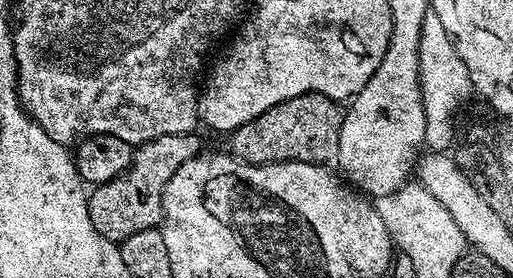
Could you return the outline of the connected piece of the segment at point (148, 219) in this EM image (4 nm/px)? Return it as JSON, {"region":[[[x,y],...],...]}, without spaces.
{"region":[[[199,132],[179,133],[178,135],[162,135],[153,141],[146,141],[133,152],[132,163],[128,171],[118,179],[105,185],[95,186],[88,195],[88,210],[94,227],[98,227],[98,235],[106,235],[106,239],[122,242],[139,233],[147,233],[157,228],[164,219],[164,192],[166,183],[174,179],[174,175],[187,161],[194,159],[202,151]]]}

